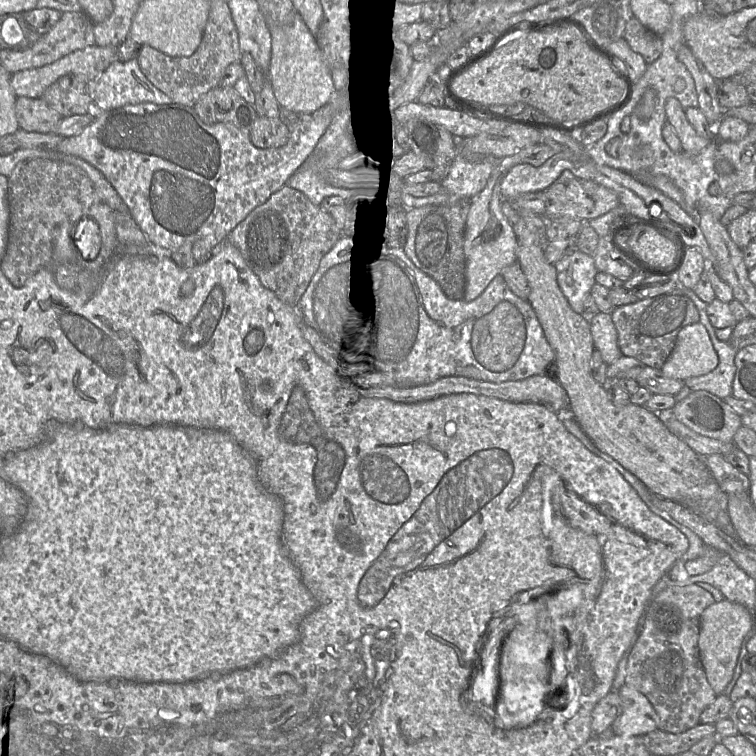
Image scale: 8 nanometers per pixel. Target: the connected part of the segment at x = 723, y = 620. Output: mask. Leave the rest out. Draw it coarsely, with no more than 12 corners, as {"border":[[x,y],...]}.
{"border":[[727,599],[702,612],[698,648],[716,695],[754,618]]}

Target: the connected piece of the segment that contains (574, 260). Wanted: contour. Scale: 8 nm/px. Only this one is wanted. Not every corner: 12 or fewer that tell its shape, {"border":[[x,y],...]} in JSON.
{"border":[[578,249],[557,261],[557,282],[572,309],[584,300],[598,270]]}

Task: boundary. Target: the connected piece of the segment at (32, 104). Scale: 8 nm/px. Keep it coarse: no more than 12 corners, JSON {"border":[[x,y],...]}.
{"border":[[17,97],[19,128],[54,132],[62,119],[41,97]]}

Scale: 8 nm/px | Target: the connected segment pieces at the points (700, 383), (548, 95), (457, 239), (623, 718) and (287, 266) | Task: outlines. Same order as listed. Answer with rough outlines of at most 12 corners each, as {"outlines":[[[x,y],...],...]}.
{"outlines":[[[679,285],[694,302],[718,354],[711,372],[686,379],[692,391],[724,400],[732,395],[737,349],[716,336],[708,304],[693,289]],[[578,27],[511,30],[454,72],[460,97],[561,125],[625,82]],[[471,199],[407,209],[404,250],[451,300]],[[624,684],[622,708],[611,729],[641,737],[658,729],[658,716],[639,691]],[[284,185],[227,236],[296,306],[341,231]]]}

